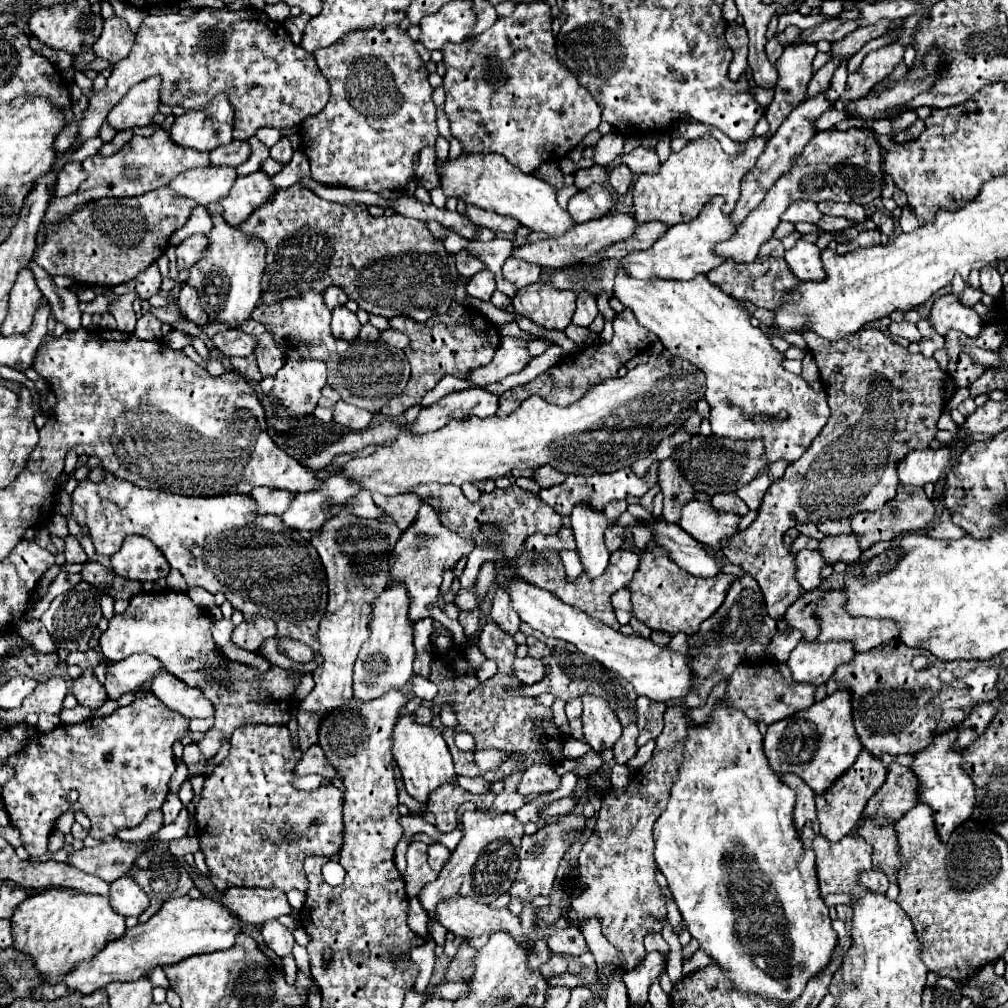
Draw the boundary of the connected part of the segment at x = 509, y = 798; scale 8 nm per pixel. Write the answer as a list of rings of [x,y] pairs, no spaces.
[[[514,771],[510,777],[506,777],[504,791],[500,795],[496,795],[496,799],[494,799],[494,805],[492,805],[494,811],[500,811],[500,813],[504,813],[504,811],[516,811],[516,809],[520,809],[526,803],[526,797],[516,791],[522,775],[522,772]]]

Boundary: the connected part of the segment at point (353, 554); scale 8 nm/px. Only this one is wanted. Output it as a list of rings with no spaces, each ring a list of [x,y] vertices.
[[[340,513],[340,517],[332,517],[332,521],[322,525],[320,537],[310,539],[326,571],[328,605],[318,629],[318,653],[324,661],[312,673],[316,681],[314,689],[298,707],[299,745],[303,752],[318,744],[320,717],[352,697],[352,667],[360,645],[368,639],[368,605],[372,605],[376,593],[388,585],[390,557],[400,533],[402,531],[394,521],[360,521],[352,513]]]

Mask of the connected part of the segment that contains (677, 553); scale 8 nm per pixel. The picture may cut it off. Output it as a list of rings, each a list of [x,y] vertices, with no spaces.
[[[656,519],[654,521],[654,541],[666,547],[670,557],[694,577],[716,577],[720,567],[710,549],[700,545],[678,525]]]

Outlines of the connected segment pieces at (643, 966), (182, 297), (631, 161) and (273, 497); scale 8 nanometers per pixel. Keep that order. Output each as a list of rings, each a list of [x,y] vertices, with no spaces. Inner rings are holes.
[[[652,951],[646,953],[646,957],[630,971],[624,973],[624,983],[628,989],[628,997],[630,1003],[636,1005],[644,1005],[648,999],[648,989],[650,985],[666,971],[666,955]]]
[[[182,285],[180,289],[180,295],[178,295],[178,307],[180,307],[180,313],[196,323],[196,325],[202,325],[202,323],[208,323],[208,315],[204,313],[202,305],[200,305],[200,297],[198,297],[198,291],[196,287],[192,285]]]
[[[636,147],[632,153],[622,155],[620,161],[624,165],[628,165],[630,171],[636,173],[636,175],[640,175],[640,173],[656,173],[656,169],[660,167],[658,153],[652,147]]]
[[[254,487],[250,497],[256,501],[258,513],[272,513],[280,515],[284,509],[288,509],[288,501],[292,499],[292,493],[284,493],[282,489],[264,489],[264,487]]]

